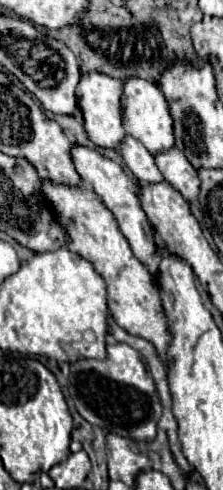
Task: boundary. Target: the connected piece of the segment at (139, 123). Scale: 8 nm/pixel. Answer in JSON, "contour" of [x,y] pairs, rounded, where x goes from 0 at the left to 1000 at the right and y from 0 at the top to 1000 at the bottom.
{"contour":[[[583,155],[556,163],[547,249],[556,249],[556,265],[610,286],[628,286],[682,314],[735,310],[780,298],[780,265],[771,265],[771,241],[753,229],[753,212],[717,180],[691,167],[664,167],[610,155]]]}

